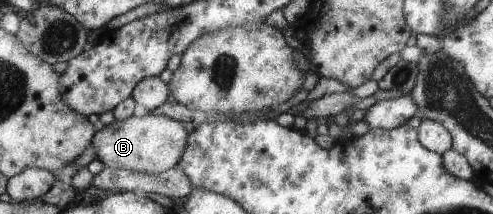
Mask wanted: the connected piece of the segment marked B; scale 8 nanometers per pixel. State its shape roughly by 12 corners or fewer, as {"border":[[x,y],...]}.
{"border":[[149,112],[98,127],[90,147],[110,168],[179,166],[185,122]]}

